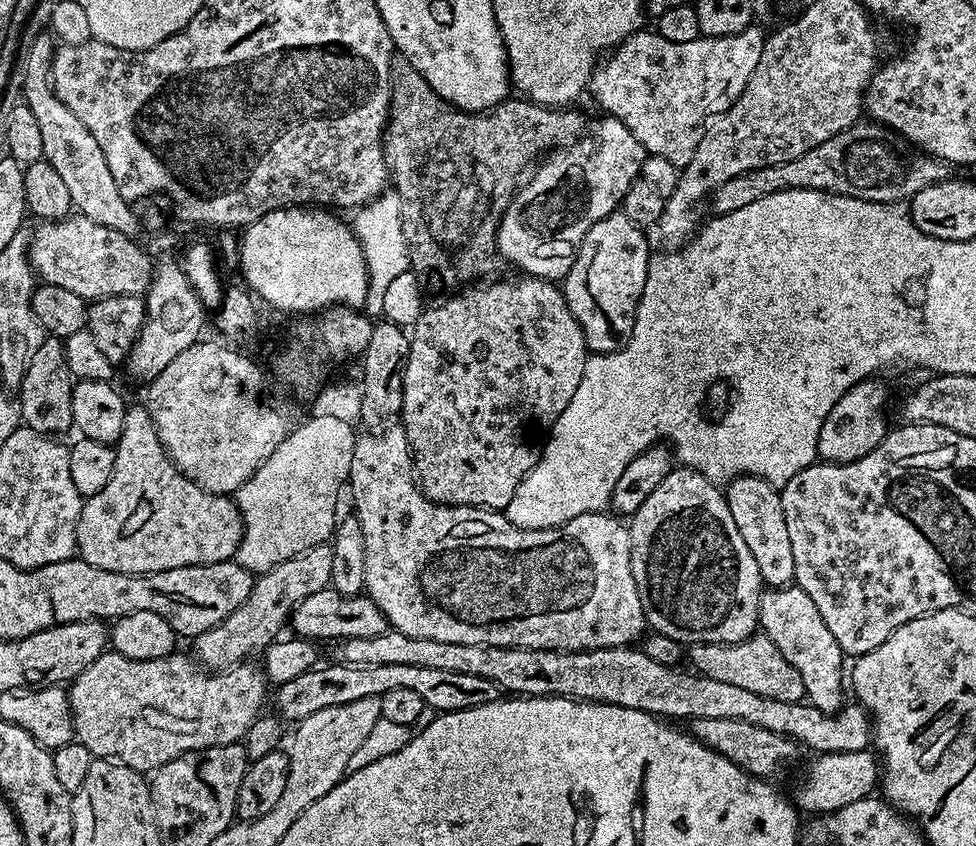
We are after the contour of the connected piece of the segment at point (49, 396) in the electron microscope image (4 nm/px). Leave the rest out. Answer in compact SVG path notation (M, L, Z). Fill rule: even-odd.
M45 338L42 346L38 346L38 354L30 358L30 366L22 378L18 389L18 416L27 427L33 428L35 432L41 432L44 436L56 436L67 428L73 427L72 423L72 386L74 377L71 370L66 366L64 357L64 342L60 338Z

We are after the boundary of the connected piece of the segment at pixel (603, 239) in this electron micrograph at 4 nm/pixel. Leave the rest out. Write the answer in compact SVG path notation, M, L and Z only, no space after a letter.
M617 210L602 218L602 222L594 222L590 230L586 230L586 238L582 238L582 246L574 258L574 266L564 275L562 291L570 306L570 314L582 326L582 334L586 338L589 353L617 352L626 346L628 336L634 330L634 318L638 310L638 302L642 298L642 290L646 286L648 273L648 240L645 229L639 228L630 218L626 218L623 210Z

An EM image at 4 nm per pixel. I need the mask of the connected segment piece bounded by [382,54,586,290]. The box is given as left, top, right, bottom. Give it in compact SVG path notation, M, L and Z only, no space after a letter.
M399 54L393 55L392 57L392 65L390 66L388 125L384 128L382 147L384 149L384 157L386 158L391 187L398 194L400 205L402 206L402 234L408 243L408 258L411 267L417 276L421 278L427 278L429 276L432 279L433 286L436 288L444 287L448 288L444 290L456 290L461 286L467 286L479 281L481 278L487 277L484 276L487 272L495 270L496 260L498 261L496 231L500 225L500 220L504 216L504 211L508 209L508 203L516 195L516 189L521 183L522 177L545 154L551 152L554 148L561 147L583 136L586 131L586 120L584 124L584 116L580 112L568 112L572 110L561 110L556 106L548 107L535 103L527 98L516 98L520 100L512 99L505 98L502 103L494 105L487 112L462 112L460 109L455 108L453 104L446 103L432 89L430 82L426 82L426 78L422 78L422 74L418 74L418 70L414 70L414 66L410 66L410 62L406 57Z

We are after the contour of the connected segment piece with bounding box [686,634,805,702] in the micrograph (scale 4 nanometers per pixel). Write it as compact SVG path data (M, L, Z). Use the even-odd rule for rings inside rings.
M757 634L737 644L693 644L687 649L687 659L692 660L691 667L706 678L715 678L717 682L731 682L733 686L742 686L753 694L762 694L762 698L779 700L805 699L802 686L802 674L782 658L782 650L770 642L770 638Z

